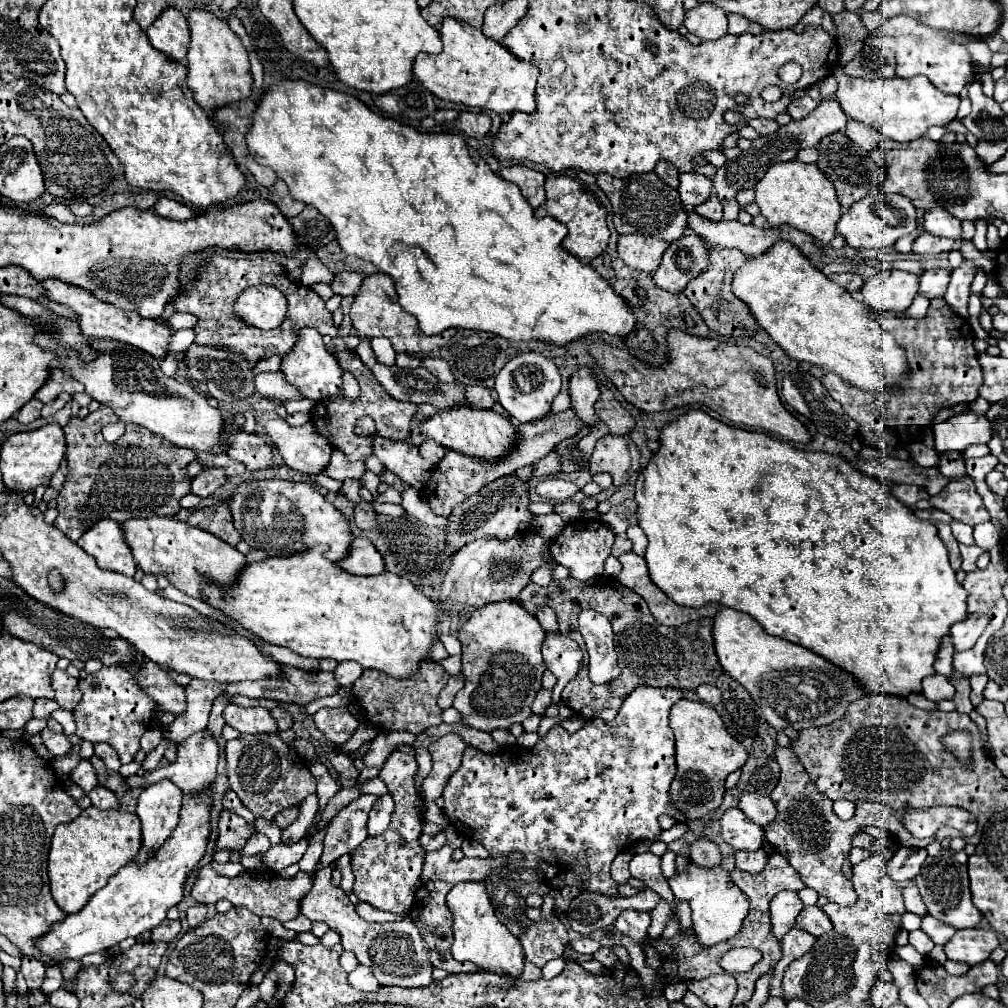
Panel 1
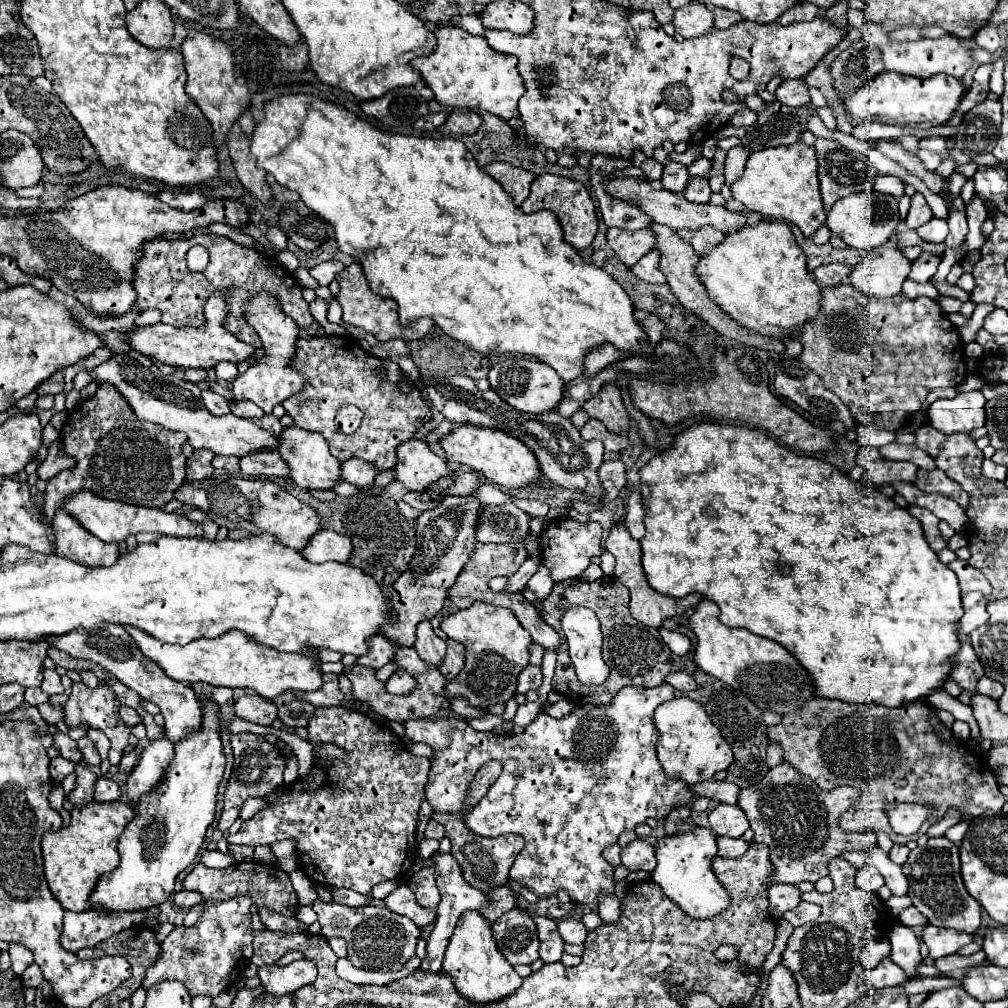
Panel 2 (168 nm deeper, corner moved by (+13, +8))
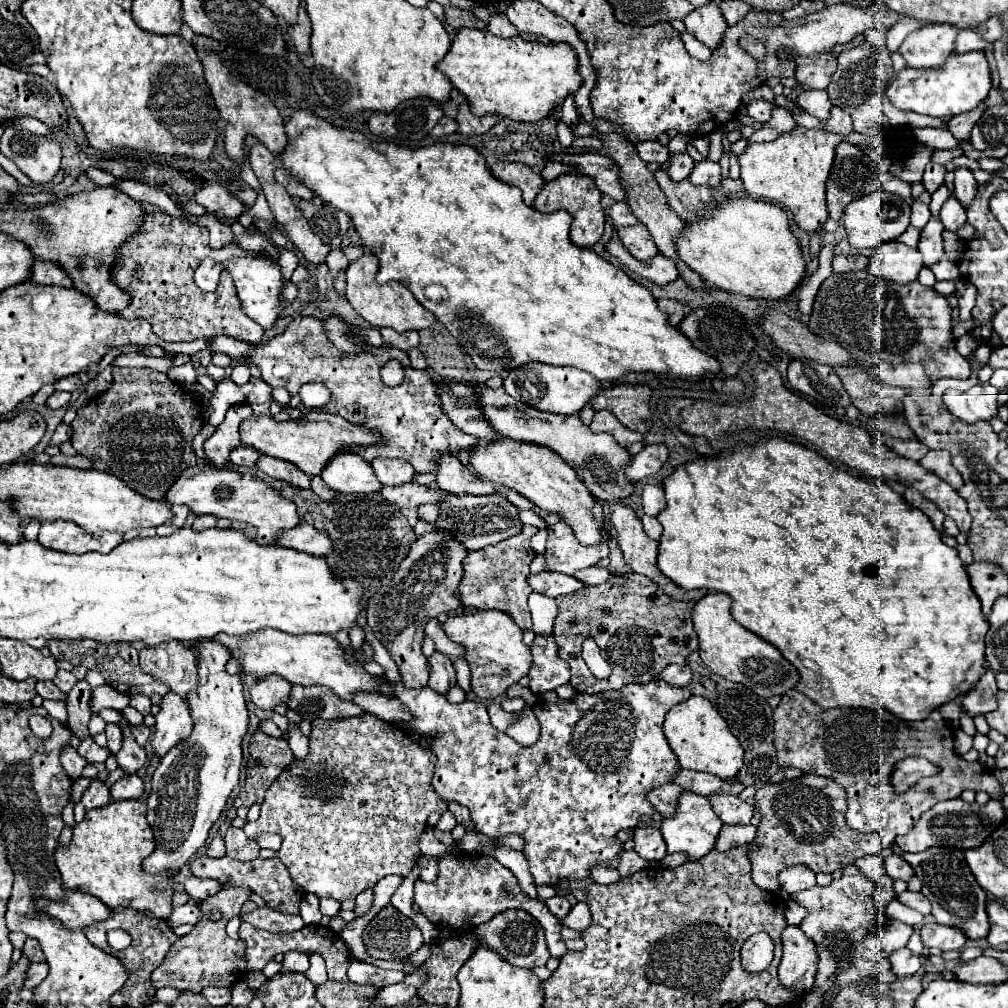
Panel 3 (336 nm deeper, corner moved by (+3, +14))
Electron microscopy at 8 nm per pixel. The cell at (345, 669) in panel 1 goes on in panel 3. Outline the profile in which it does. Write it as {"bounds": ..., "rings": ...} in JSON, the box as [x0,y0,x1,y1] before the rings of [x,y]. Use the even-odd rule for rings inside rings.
{"bounds":[349,625,365,650],"rings":[[[354,625],[349,631],[351,646],[354,650],[359,650],[365,641],[365,633],[359,625]]]}

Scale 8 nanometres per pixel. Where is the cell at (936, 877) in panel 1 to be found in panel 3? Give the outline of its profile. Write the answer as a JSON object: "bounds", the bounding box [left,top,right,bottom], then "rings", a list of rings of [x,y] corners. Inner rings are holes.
{"bounds":[902,847,988,939],"rings":[[[928,847],[920,853],[902,853],[902,857],[912,865],[916,877],[922,881],[922,893],[932,903],[932,917],[940,925],[958,927],[970,939],[982,939],[988,935],[988,895],[974,879],[964,859],[964,851],[952,847]]]}

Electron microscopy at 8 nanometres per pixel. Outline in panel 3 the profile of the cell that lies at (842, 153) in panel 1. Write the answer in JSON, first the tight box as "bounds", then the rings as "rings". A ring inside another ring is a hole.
{"bounds":[826,141,882,219],"rings":[[[842,141],[836,145],[836,157],[834,157],[834,165],[832,165],[832,171],[830,171],[830,177],[828,177],[828,183],[826,183],[826,201],[828,201],[828,213],[832,219],[840,219],[842,217],[842,211],[844,207],[862,197],[862,195],[868,195],[868,193],[874,193],[874,191],[880,191],[882,185],[880,185],[880,169],[878,165],[866,155],[862,153],[856,145],[848,143],[848,141]]]}

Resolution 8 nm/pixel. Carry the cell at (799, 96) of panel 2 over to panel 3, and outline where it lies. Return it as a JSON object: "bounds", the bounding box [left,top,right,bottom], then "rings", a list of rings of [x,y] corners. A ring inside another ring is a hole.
{"bounds":[796,53,836,89],"rings":[[[832,53],[798,57],[796,81],[808,89],[826,89],[834,69],[836,69],[836,57]]]}

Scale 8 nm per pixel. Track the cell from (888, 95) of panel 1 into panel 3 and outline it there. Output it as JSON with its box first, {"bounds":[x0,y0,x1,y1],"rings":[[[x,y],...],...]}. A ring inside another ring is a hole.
{"bounds":[886,51,990,119],"rings":[[[972,51],[966,55],[954,53],[944,65],[940,65],[940,69],[904,67],[886,89],[886,99],[898,109],[950,119],[954,115],[976,109],[978,103],[986,99],[990,87],[990,67],[986,63],[984,51]]]}

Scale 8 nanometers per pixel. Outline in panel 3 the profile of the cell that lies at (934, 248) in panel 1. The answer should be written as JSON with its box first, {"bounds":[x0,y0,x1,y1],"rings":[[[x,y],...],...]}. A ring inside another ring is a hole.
{"bounds":[940,197,966,233],"rings":[[[950,197],[944,203],[944,207],[940,209],[940,221],[942,221],[946,231],[954,231],[956,233],[966,223],[966,211],[962,209],[962,205],[954,197]]]}

